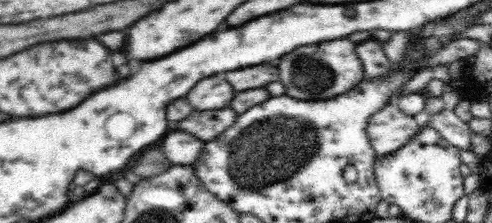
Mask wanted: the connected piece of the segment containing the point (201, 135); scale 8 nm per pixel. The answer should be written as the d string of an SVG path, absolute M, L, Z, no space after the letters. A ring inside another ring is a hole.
M225 107L216 111L194 111L184 118L172 129L179 132L187 132L202 142L216 140L221 134L224 134L236 121L238 115L231 107Z

